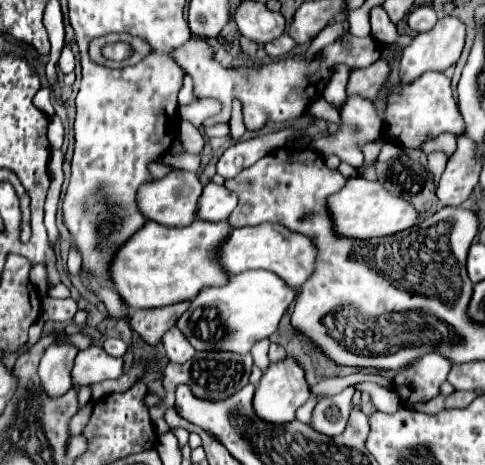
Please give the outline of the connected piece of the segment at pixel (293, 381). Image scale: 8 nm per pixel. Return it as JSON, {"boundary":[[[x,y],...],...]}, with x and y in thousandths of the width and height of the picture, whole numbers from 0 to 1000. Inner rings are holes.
{"boundary":[[[590,770],[586,778],[557,783],[557,791],[544,800],[544,809],[524,843],[524,886],[532,899],[540,899],[553,912],[594,912],[606,903],[610,882],[635,856],[639,856],[639,839],[627,817],[623,791],[602,770]]]}

